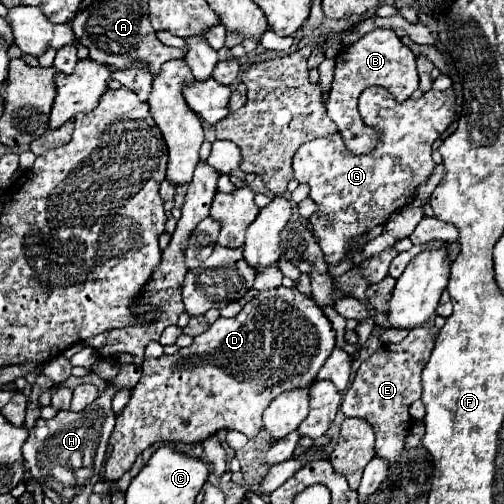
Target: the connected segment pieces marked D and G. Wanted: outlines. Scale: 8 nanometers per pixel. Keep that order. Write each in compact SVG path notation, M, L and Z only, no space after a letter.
M278 286L272 290L260 290L252 300L244 304L238 316L218 318L208 330L194 336L192 346L180 348L172 356L146 358L142 364L142 378L136 384L130 402L116 416L116 426L110 436L110 454L104 462L104 478L116 482L126 474L134 460L152 444L200 444L220 428L238 430L248 438L254 438L262 428L262 412L274 396L284 390L308 386L316 380L318 368L336 346L336 332L324 312L302 296L296 288Z
M372 86L372 88L366 88L358 98L358 110L360 110L360 116L364 118L364 122L382 132L378 146L370 154L366 154L366 156L350 154L346 150L340 134L318 138L318 140L306 142L298 148L298 152L294 156L294 178L298 182L306 182L310 186L310 198L318 204L316 214L310 216L310 224L312 224L312 232L318 238L318 244L326 256L326 262L330 266L336 266L348 254L348 244L346 244L348 240L366 234L370 228L374 228L378 224L384 224L392 212L396 212L402 206L412 202L416 186L422 184L434 170L432 144L454 120L454 116L456 116L454 100L456 100L456 96L454 96L454 90L450 88L444 92L428 90L418 100L406 100L406 102L398 104L386 88Z

